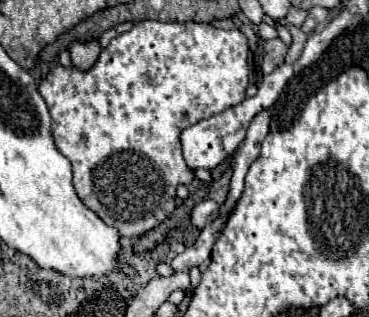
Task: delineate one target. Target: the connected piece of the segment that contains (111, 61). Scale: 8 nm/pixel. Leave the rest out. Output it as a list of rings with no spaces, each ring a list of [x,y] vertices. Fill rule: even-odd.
[[[139,21],[131,31],[111,39],[89,71],[57,63],[41,81],[39,93],[51,113],[55,145],[73,165],[73,185],[83,205],[115,227],[121,237],[139,237],[157,227],[175,209],[177,185],[193,179],[183,161],[179,133],[245,99],[247,55],[247,37],[239,29],[225,31],[209,23]]]

